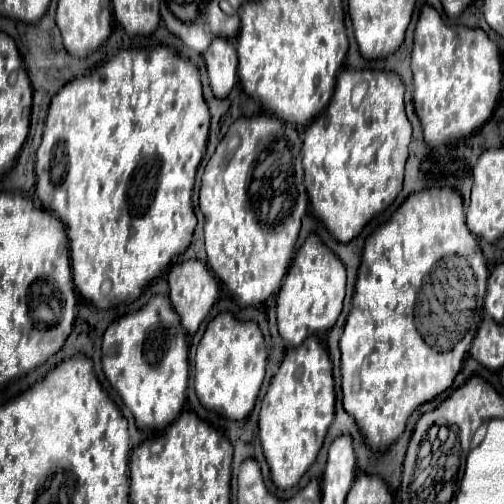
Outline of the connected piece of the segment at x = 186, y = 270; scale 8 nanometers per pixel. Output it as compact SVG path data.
M187 259L169 269L167 281L171 291L169 299L177 307L181 323L185 323L189 333L195 333L219 297L217 277L209 271L207 263Z

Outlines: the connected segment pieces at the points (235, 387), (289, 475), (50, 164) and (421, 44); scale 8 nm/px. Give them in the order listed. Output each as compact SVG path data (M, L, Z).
M221 311L209 321L195 355L195 391L199 401L227 419L245 419L259 395L265 365L267 351L259 325L255 321L239 323L231 311Z
M311 335L301 347L285 353L277 375L271 379L259 411L259 437L277 487L293 487L311 467L323 445L325 433L335 415L335 385L331 369L333 365L325 345L317 335Z
M155 43L151 47L129 47L129 49L119 49L111 59L105 63L97 65L93 71L89 71L83 77L75 77L69 81L51 101L47 121L45 121L45 131L41 145L37 149L37 159L35 159L35 173L37 173L37 197L41 199L41 205L59 215L59 219L67 225L67 235L71 241L71 267L73 267L73 283L77 291L93 301L99 309L107 309L109 305L123 303L127 299L135 299L141 289L155 277L165 271L171 261L185 251L185 247L191 241L191 233L197 225L195 213L193 213L193 185L195 185L195 171L203 159L205 145L207 145L207 133L209 133L209 107L203 97L203 87L201 87L201 77L199 69L185 57L177 55L173 49L169 49L163 43Z
M423 5L411 53L413 103L429 145L453 143L477 131L493 113L503 79L499 47L479 27L447 27L441 15Z

